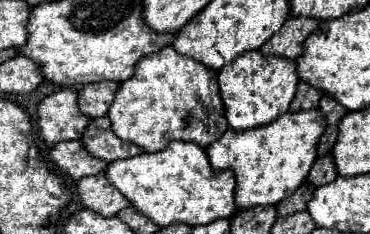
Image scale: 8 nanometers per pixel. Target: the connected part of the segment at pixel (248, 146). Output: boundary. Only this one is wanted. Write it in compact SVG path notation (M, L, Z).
M319 108L307 112L285 112L267 126L251 130L227 130L215 144L207 146L213 170L231 168L237 178L235 202L241 208L277 204L307 180L317 158L317 142L323 136L327 120Z

